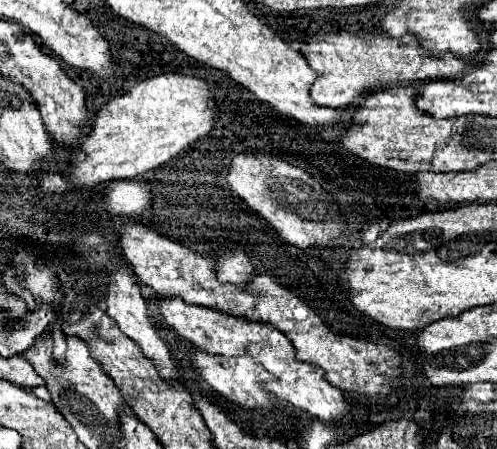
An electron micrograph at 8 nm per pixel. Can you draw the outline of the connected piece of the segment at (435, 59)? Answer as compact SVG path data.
M321 34L309 38L301 54L317 72L317 80L313 82L309 94L315 104L327 108L347 108L359 102L367 90L375 90L379 86L415 84L441 78L451 80L461 76L461 70L467 66L467 62L453 54L433 54L421 46L403 46L397 38L381 34Z

